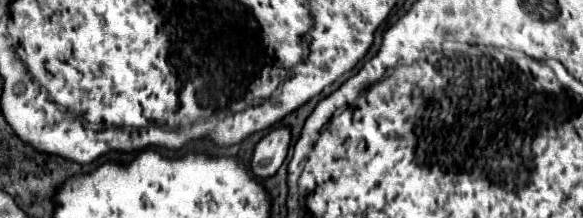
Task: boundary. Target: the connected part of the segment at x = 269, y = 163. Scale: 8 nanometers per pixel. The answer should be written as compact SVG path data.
M280 126L276 130L272 130L270 134L266 134L254 150L252 156L252 168L256 168L256 176L258 178L268 178L272 174L276 174L276 170L282 166L286 154L288 154L288 146L290 146L290 126Z

